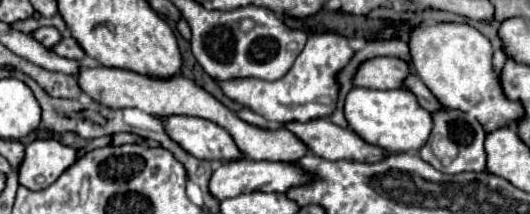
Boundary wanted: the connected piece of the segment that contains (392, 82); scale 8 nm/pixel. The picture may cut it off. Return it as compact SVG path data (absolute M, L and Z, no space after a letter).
M373 58L361 64L355 86L363 88L405 88L405 78L411 74L411 66L399 58Z

